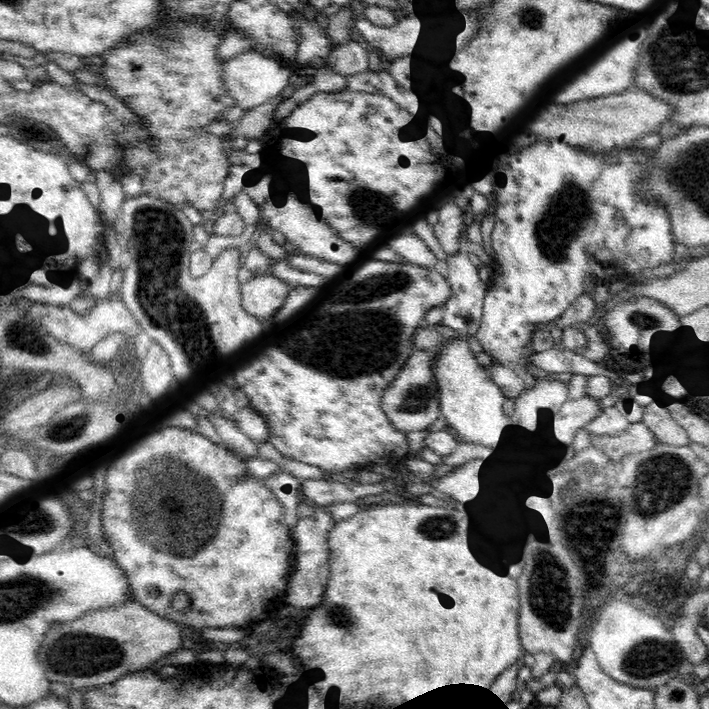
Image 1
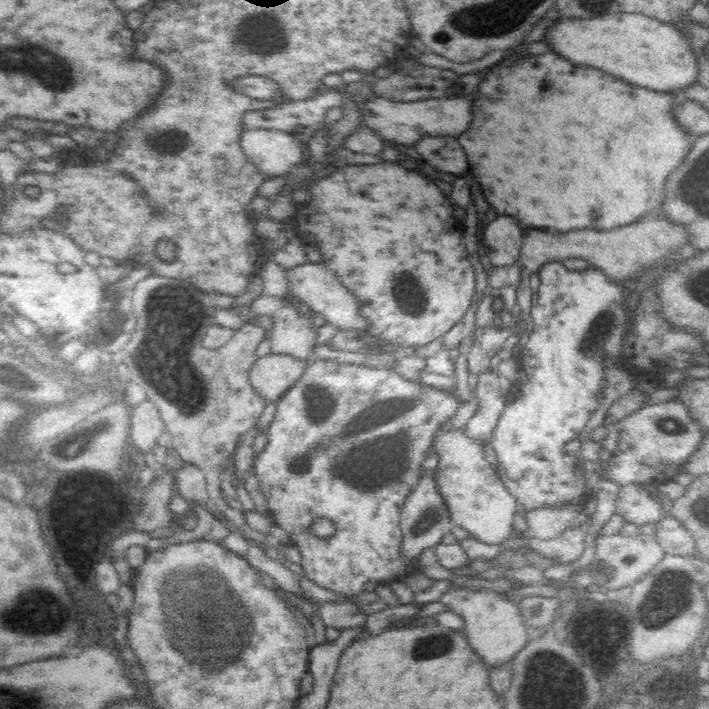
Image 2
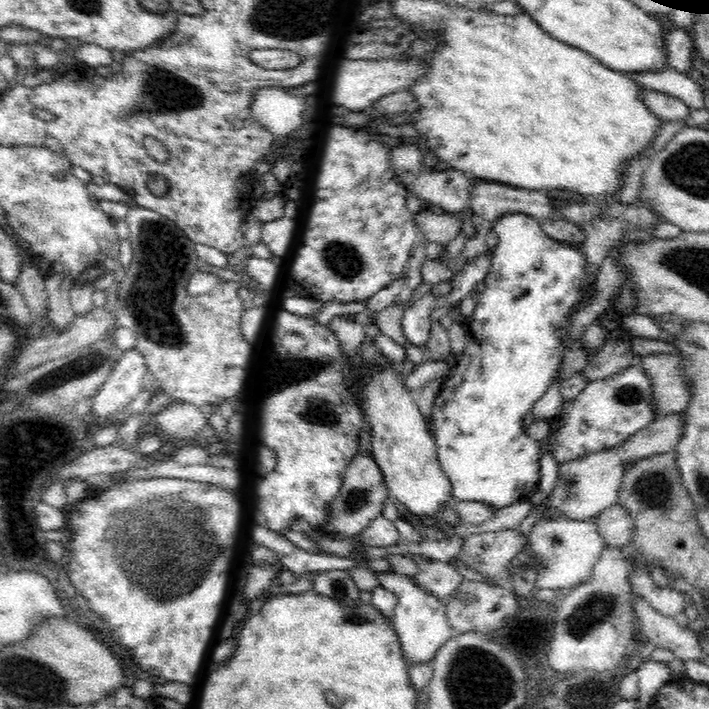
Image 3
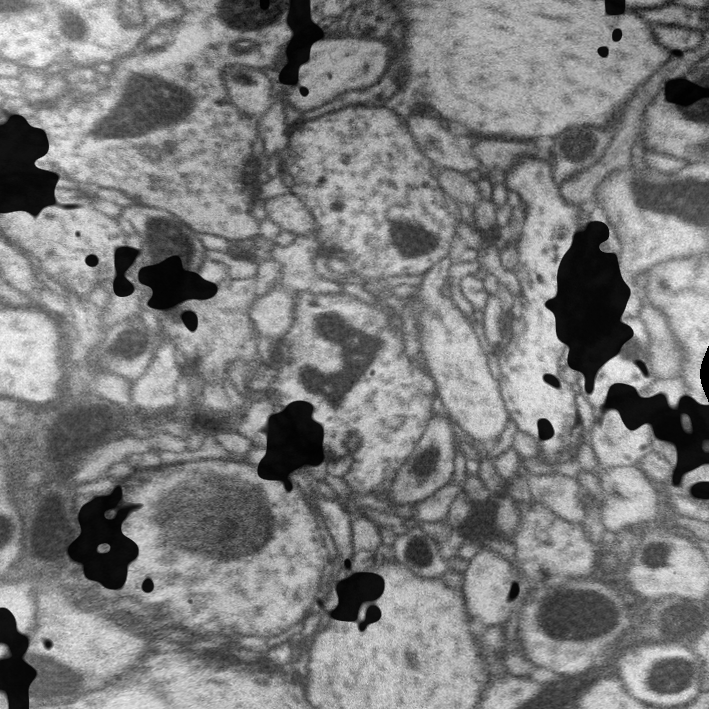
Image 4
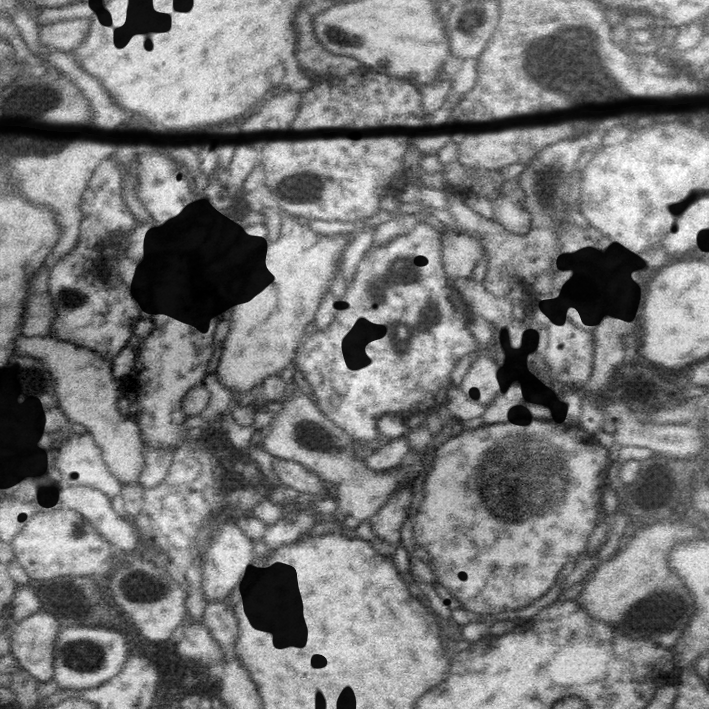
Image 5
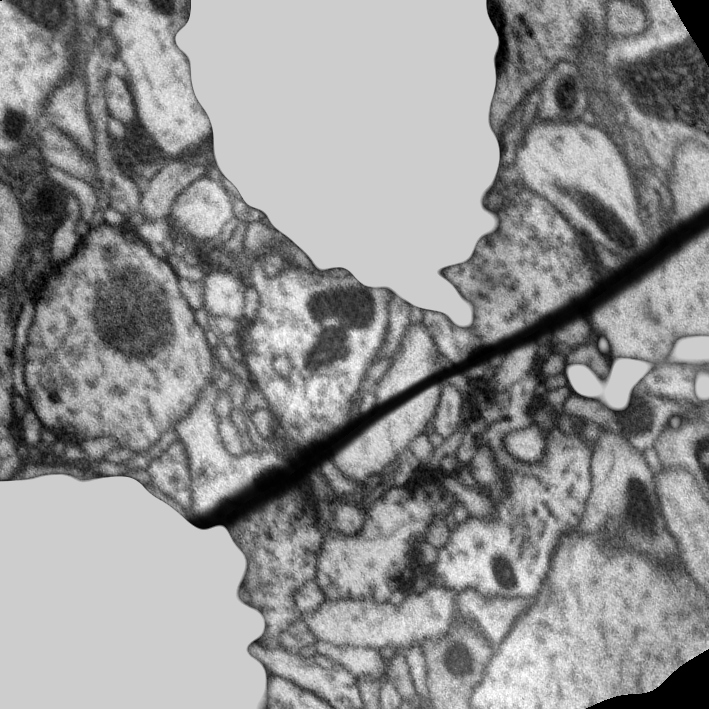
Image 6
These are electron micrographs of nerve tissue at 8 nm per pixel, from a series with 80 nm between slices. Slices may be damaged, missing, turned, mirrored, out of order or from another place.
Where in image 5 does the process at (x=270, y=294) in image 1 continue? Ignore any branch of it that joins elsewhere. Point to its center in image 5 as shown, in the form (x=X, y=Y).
(x=459, y=254)

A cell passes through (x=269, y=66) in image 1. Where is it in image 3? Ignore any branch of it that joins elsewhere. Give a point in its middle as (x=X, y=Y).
(x=277, y=113)

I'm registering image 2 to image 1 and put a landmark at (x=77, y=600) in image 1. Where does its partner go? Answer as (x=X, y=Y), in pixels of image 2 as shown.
(x=103, y=706)

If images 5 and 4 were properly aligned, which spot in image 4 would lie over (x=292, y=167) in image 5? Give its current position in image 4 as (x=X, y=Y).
(x=424, y=222)

